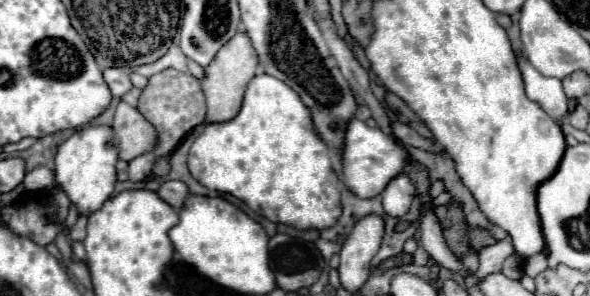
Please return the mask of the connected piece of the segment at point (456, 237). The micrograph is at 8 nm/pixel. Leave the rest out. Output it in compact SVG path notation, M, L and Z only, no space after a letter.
M449 202L447 206L439 206L435 212L441 220L447 246L453 250L453 254L457 254L457 258L465 256L465 246L461 246L461 242L473 242L473 246L477 246L479 250L497 242L493 234L487 232L485 228L471 228L465 222L465 214L459 202Z

